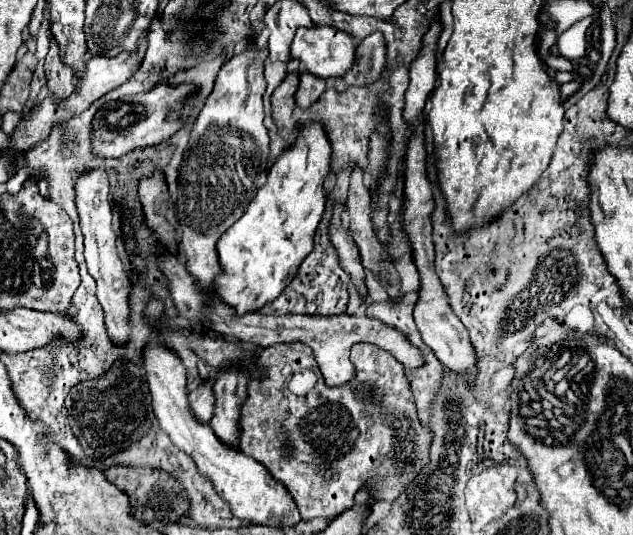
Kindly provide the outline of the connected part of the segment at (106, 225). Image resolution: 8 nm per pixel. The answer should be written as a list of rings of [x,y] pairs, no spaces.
[[[90,169],[90,171],[76,177],[74,187],[76,187],[76,207],[78,207],[80,227],[82,227],[82,235],[84,235],[84,247],[86,247],[86,251],[84,251],[86,267],[88,267],[88,273],[96,279],[96,295],[98,295],[98,301],[100,301],[104,315],[106,315],[108,337],[110,337],[110,341],[114,341],[114,345],[124,347],[130,343],[128,293],[130,293],[132,267],[130,267],[130,261],[122,263],[122,259],[118,255],[118,247],[116,247],[118,235],[112,231],[108,175],[104,169]]]

